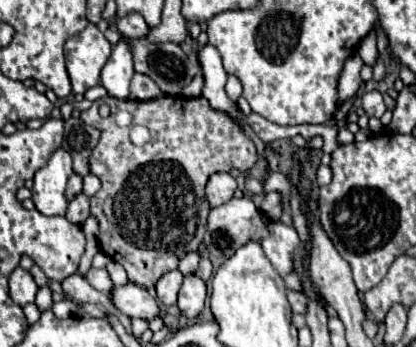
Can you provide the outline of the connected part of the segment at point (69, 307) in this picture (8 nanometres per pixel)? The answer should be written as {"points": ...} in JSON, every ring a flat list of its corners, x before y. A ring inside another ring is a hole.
{"points":[[63,299,59,303,53,303,53,313,59,317,59,319,65,319,65,317,73,317,73,315,79,315,79,307,75,301,69,301,69,299]]}

